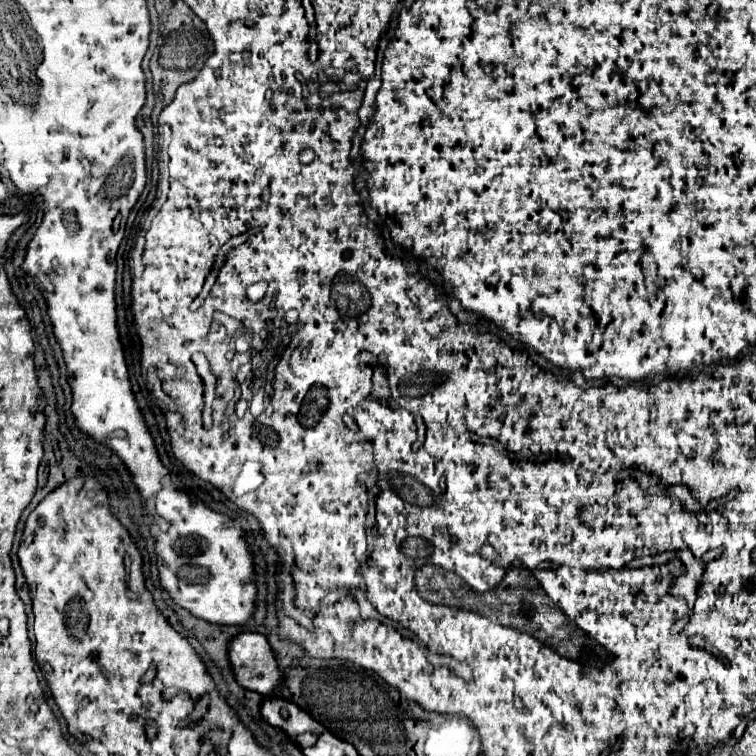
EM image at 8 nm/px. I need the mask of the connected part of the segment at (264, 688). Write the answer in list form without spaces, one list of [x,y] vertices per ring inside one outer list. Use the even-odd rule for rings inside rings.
[[[240,632],[228,642],[228,662],[236,682],[246,688],[270,696],[282,682],[278,662],[266,644],[266,638],[256,632]]]

